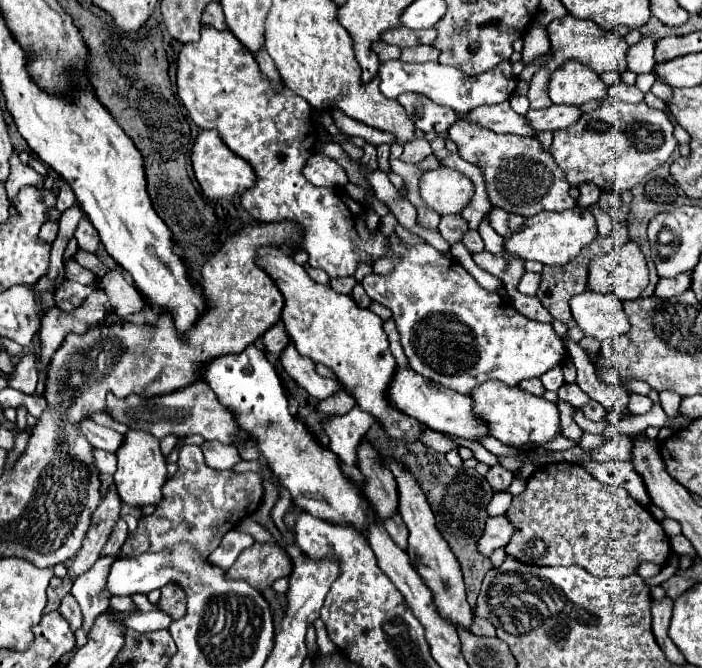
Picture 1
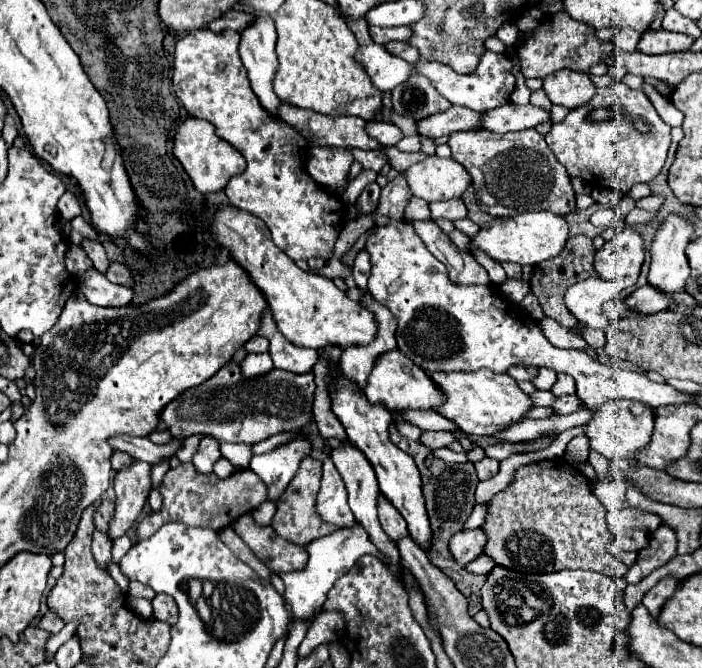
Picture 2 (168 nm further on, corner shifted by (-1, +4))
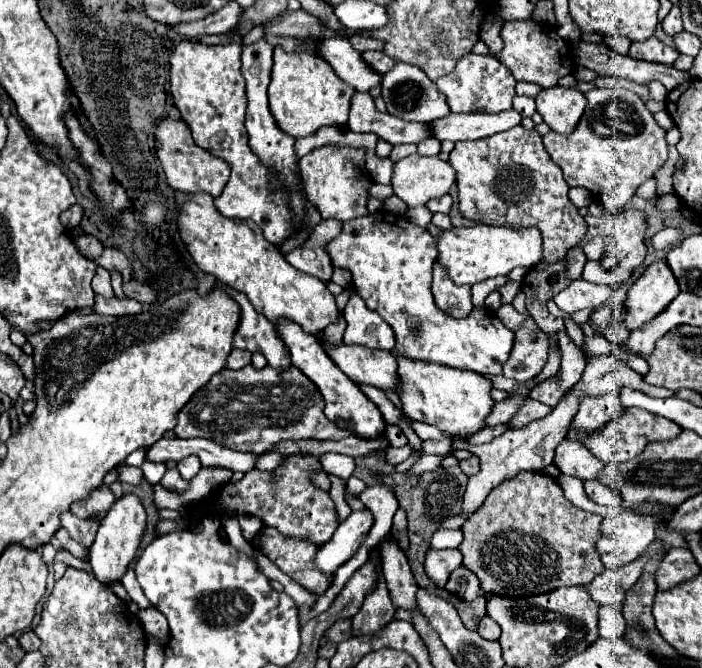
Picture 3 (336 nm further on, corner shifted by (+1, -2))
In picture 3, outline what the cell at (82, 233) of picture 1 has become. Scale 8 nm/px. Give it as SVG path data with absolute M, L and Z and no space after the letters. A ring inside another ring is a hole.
M99 267L99 271L93 277L93 291L103 295L103 297L113 297L113 289L111 289L111 279L109 279L109 271Z

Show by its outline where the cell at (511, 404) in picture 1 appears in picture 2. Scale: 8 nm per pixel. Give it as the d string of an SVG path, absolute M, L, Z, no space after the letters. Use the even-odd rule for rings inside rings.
M489 369L477 371L453 371L453 373L427 373L433 383L443 391L445 401L435 409L445 419L453 421L459 431L467 435L493 435L525 417L533 407L531 399L517 387L517 381L507 373L493 373Z

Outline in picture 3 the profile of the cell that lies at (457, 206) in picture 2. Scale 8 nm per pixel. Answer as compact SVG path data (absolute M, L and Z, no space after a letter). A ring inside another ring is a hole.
M443 195L439 199L431 199L427 203L427 207L431 213L449 213L453 207L453 199L451 199L451 195Z

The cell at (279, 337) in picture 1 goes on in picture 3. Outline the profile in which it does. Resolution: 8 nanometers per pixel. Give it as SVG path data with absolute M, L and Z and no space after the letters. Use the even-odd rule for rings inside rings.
M233 349L231 355L227 357L227 367L229 369L241 369L245 365L251 363L251 353L249 351L239 351L239 349Z

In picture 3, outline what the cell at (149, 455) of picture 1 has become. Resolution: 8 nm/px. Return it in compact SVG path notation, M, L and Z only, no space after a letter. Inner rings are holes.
M129 493L129 495L123 495L121 499L117 499L113 503L113 507L109 509L109 513L101 519L101 525L99 525L99 531L97 531L95 543L91 545L89 555L91 555L91 567L95 571L95 577L103 585L107 585L113 579L121 579L121 575L133 561L141 535L143 535L143 529L145 529L145 517L147 515L145 515L145 509L143 509L139 497Z

